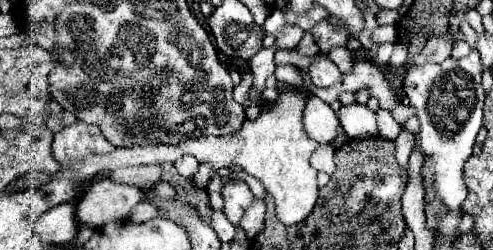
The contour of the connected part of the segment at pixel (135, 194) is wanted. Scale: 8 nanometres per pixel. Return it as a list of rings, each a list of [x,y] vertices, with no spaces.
[[[103,178],[97,180],[77,204],[77,218],[87,226],[99,228],[107,222],[127,218],[141,200],[145,200],[141,188]]]

